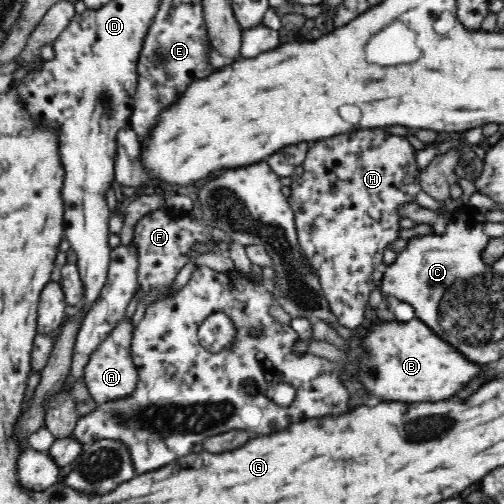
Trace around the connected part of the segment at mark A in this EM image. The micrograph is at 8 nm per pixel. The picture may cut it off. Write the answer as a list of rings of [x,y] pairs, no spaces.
[[[121,321],[114,330],[98,344],[98,348],[90,354],[86,366],[84,366],[83,378],[89,395],[97,404],[126,398],[134,392],[138,382],[138,369],[130,356],[130,340],[132,338],[132,322]]]

